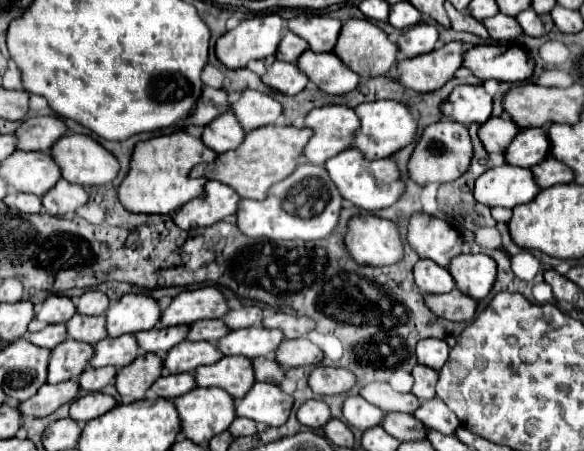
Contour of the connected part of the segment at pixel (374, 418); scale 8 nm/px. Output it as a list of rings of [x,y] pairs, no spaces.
[[[349,395],[345,399],[343,415],[345,415],[349,425],[353,425],[361,431],[379,427],[383,423],[383,417],[385,417],[385,413],[381,409],[377,409],[375,405],[365,401],[361,395]]]

